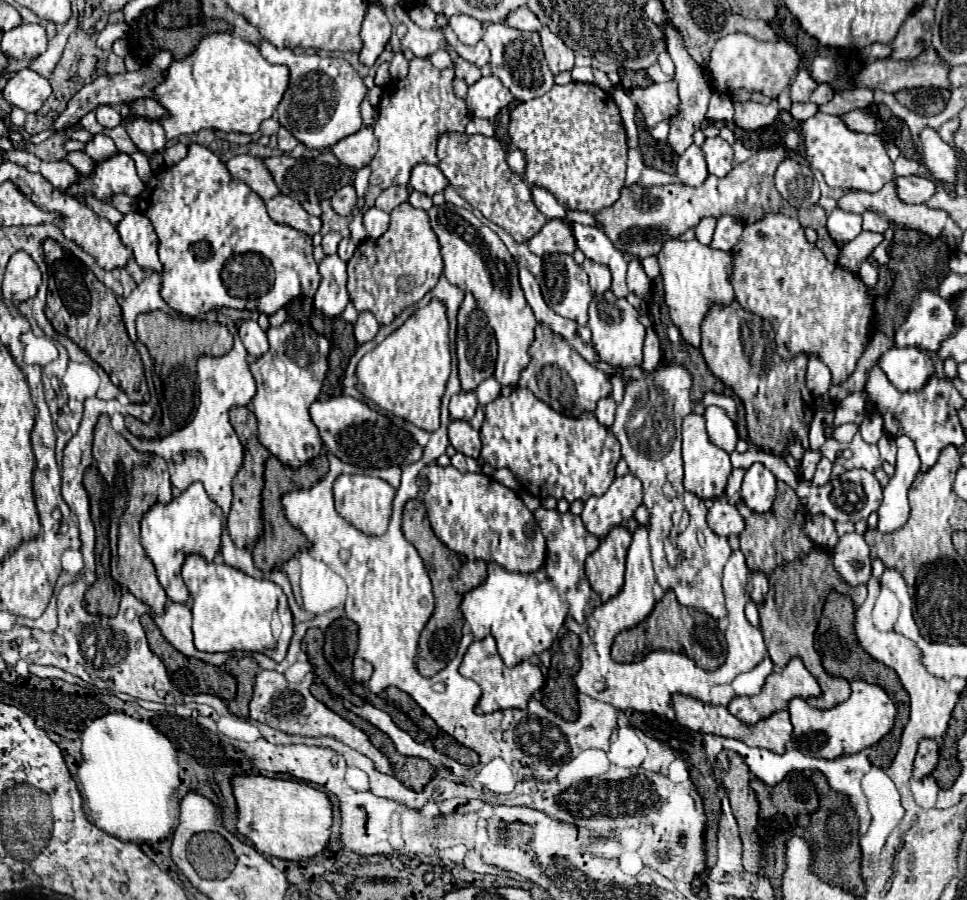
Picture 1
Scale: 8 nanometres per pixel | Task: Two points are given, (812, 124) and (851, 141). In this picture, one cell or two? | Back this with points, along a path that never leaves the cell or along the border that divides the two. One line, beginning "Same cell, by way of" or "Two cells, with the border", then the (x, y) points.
Same cell, by way of (813, 129)

